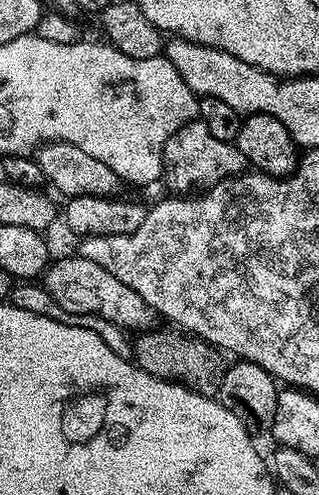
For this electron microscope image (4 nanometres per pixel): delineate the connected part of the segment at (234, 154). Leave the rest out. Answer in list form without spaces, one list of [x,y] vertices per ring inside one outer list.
[[[198,118],[191,120],[188,124],[182,124],[180,129],[171,136],[164,144],[164,174],[163,183],[172,187],[171,191],[176,194],[196,194],[201,190],[213,188],[218,182],[229,180],[231,176],[241,175],[245,171],[246,161],[242,150],[238,150],[235,143],[227,144],[222,138],[214,138],[210,130]]]

